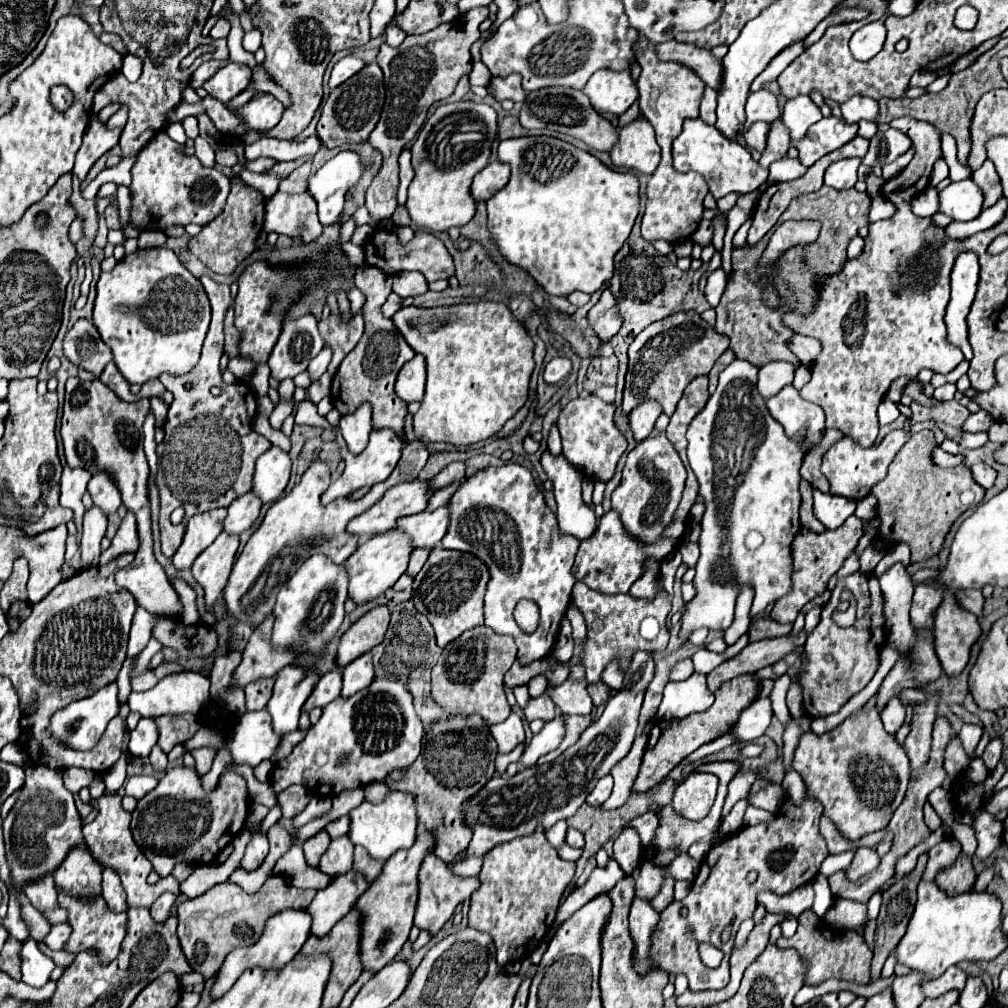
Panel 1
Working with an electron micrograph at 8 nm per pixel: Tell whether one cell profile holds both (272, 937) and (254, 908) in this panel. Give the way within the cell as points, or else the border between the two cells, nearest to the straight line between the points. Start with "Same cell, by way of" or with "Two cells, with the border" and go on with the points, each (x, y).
Two cells, with the border (216, 975), (226, 955), (232, 949), (253, 945), (260, 939), (268, 919), (290, 909), (306, 910)

